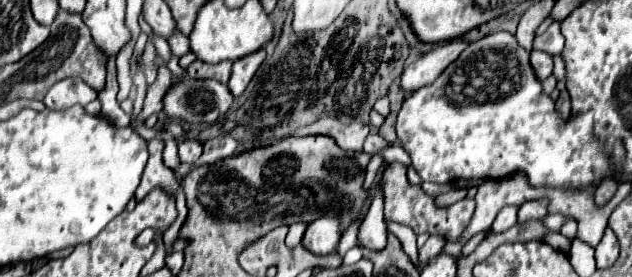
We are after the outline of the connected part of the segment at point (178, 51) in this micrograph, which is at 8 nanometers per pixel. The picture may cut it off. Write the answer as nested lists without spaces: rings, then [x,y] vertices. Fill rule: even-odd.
[[[175,29],[175,31],[167,37],[167,41],[169,41],[171,51],[173,51],[177,57],[181,57],[183,53],[187,53],[187,51],[189,51],[189,39],[187,39],[187,37],[183,37],[179,29]]]

